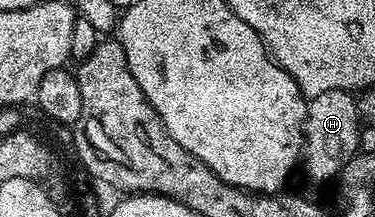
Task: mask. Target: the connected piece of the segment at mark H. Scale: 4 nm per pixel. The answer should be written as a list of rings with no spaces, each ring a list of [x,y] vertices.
[[[328,90],[328,94],[313,97],[306,106],[306,126],[302,141],[303,158],[300,162],[301,171],[306,171],[306,176],[310,180],[333,181],[344,164],[359,151],[359,131],[358,102],[351,93],[344,90]]]

